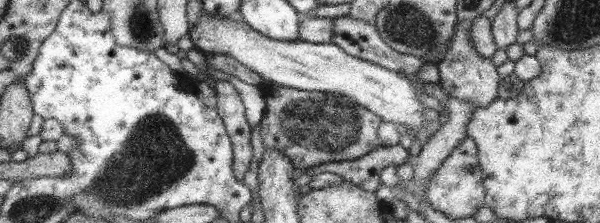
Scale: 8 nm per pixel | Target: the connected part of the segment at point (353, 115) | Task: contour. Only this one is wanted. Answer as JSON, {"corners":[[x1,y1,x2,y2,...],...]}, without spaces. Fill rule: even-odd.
{"corners":[[273,86,272,90,274,93,267,94,264,98,266,107,263,118,258,122,262,146,266,150,280,151,293,167,304,170,326,162,353,160,381,146,377,138,377,127,383,119,360,103,353,102,352,98,332,96,329,93,307,93,286,87,280,87,280,93,277,94,277,86]]}

